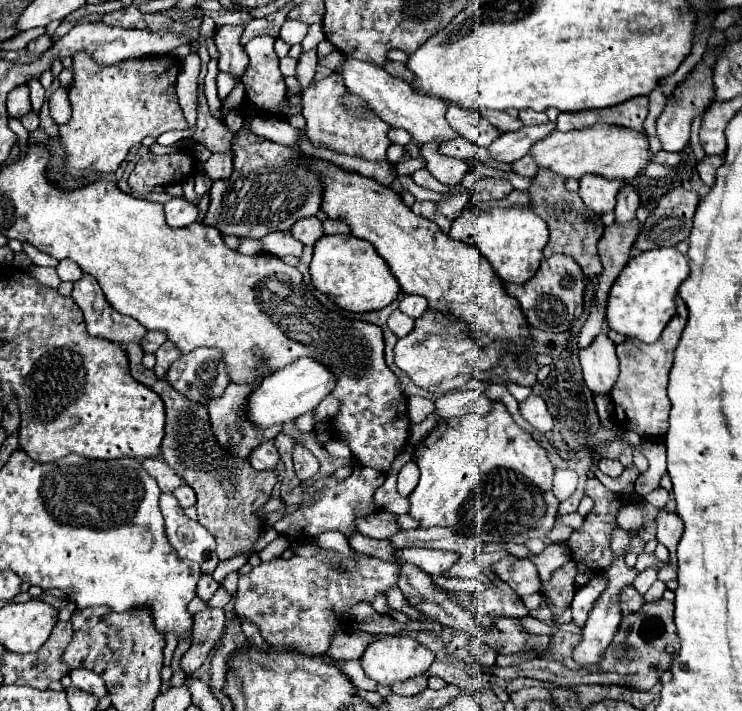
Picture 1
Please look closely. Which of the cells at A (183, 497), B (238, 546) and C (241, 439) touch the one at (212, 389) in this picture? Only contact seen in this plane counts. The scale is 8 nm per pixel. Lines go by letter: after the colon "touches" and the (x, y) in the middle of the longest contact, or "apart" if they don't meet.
A: apart
B: touches (183, 394)
C: touches (221, 394)

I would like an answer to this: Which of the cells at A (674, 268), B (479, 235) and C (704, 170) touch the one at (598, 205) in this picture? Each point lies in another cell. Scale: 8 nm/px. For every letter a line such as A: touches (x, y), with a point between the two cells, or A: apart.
A: apart
B: apart
C: apart

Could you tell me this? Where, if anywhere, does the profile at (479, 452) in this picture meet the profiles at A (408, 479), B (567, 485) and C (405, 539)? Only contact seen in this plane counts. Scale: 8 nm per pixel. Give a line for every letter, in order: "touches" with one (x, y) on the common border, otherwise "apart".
A: touches (418, 476)
B: touches (552, 488)
C: touches (447, 527)

